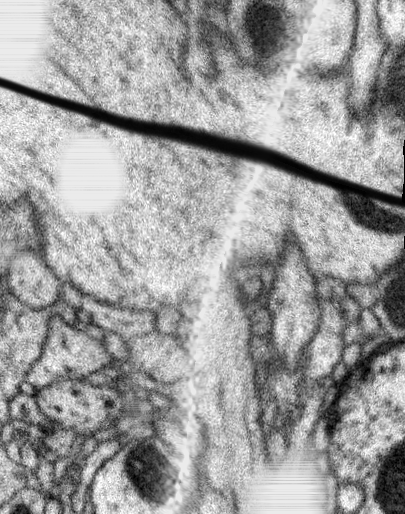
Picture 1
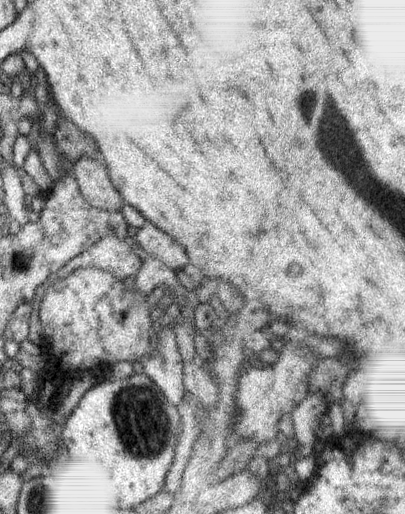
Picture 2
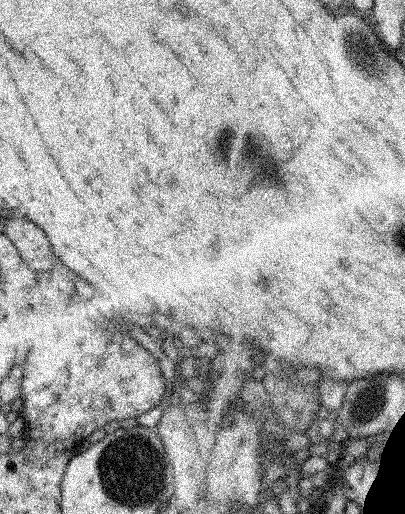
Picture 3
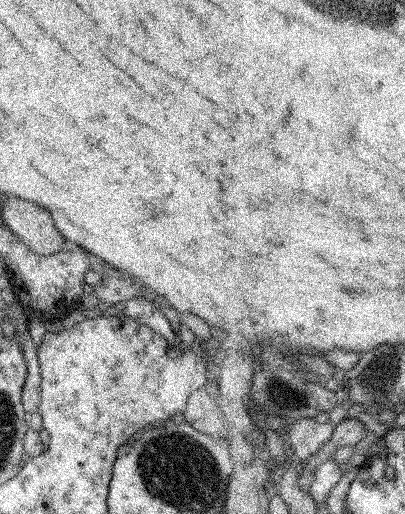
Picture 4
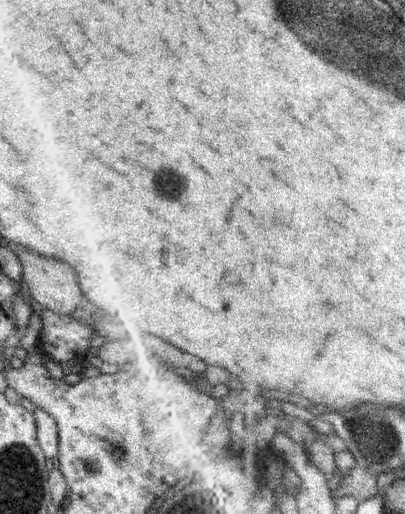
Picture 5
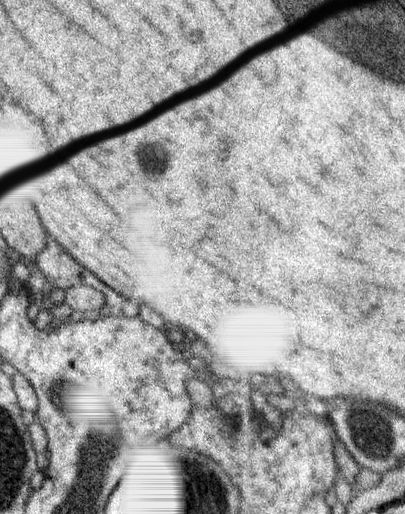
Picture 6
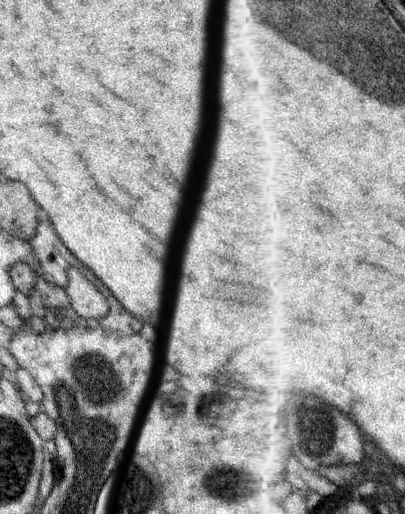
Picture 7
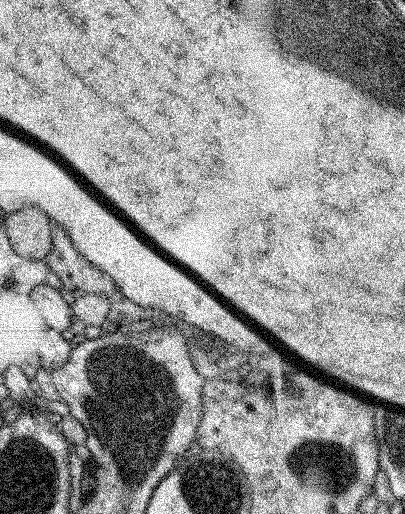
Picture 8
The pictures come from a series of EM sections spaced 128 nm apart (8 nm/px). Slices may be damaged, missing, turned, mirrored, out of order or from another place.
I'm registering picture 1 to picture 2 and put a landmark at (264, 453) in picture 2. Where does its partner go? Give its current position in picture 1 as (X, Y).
(276, 452)

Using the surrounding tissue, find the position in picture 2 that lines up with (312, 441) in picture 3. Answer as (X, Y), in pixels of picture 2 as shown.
(321, 424)

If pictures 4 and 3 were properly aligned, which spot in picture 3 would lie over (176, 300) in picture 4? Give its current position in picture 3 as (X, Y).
(176, 315)

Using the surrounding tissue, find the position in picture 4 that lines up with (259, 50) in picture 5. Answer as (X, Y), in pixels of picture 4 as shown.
(257, 18)

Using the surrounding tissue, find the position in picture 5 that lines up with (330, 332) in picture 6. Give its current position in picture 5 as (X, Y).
(334, 359)

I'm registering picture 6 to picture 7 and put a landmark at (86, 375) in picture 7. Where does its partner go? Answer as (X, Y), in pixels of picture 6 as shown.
(83, 374)

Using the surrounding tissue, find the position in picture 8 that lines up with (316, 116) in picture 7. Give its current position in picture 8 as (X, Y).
(336, 121)

